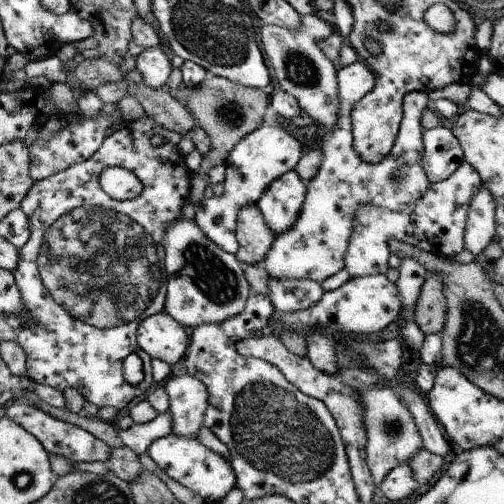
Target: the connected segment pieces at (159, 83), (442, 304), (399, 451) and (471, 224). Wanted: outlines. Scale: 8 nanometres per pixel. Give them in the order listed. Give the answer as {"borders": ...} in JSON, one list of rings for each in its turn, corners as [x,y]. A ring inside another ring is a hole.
{"borders":[[[[154,47],[144,49],[136,57],[135,69],[140,72],[146,86],[158,90],[166,87],[169,75],[173,70],[170,62],[162,48]]],[[[431,274],[420,290],[416,302],[416,324],[425,335],[436,334],[443,330],[446,322],[447,304],[442,290],[440,274]]],[[[391,387],[369,388],[363,391],[365,400],[365,422],[367,427],[367,460],[376,492],[386,475],[400,464],[409,460],[423,449],[423,440],[416,421],[408,407],[399,399]]],[[[482,186],[468,206],[468,218],[464,235],[465,249],[474,256],[490,244],[496,235],[496,202],[487,188]]]]}

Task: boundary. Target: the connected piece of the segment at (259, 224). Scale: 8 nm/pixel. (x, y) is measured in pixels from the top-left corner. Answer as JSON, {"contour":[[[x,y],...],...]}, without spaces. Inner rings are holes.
{"contour":[[[246,204],[240,210],[237,238],[241,242],[241,250],[236,256],[241,263],[257,264],[268,256],[276,235],[270,230],[259,206]]]}

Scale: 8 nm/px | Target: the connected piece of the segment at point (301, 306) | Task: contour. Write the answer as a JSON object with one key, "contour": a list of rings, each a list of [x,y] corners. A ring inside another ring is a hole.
{"contour":[[[272,278],[268,280],[267,297],[281,313],[306,310],[324,296],[321,283],[294,278]]]}

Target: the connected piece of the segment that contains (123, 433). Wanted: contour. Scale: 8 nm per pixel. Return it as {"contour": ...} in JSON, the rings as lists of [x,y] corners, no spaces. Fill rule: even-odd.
{"contour":[[[168,410],[147,422],[146,424],[133,424],[131,427],[121,430],[119,436],[121,441],[137,458],[146,452],[148,448],[159,438],[172,434],[172,415]]]}

